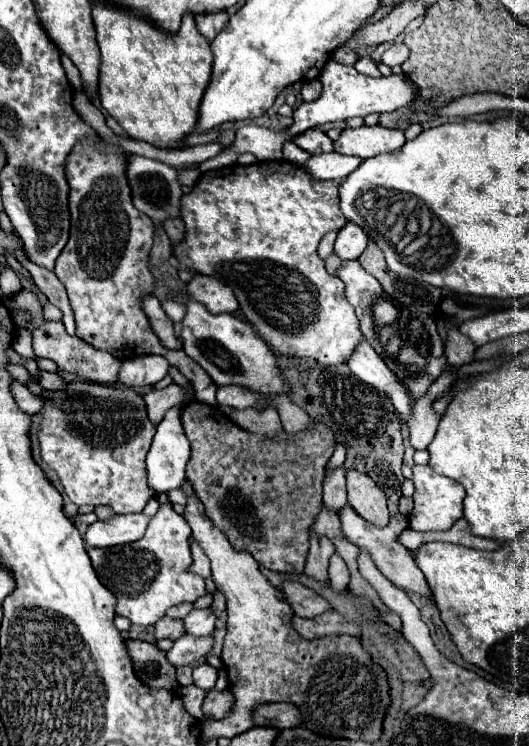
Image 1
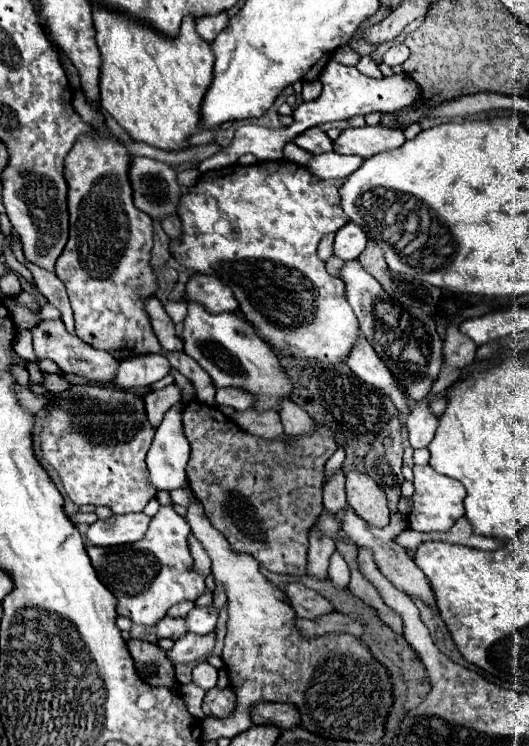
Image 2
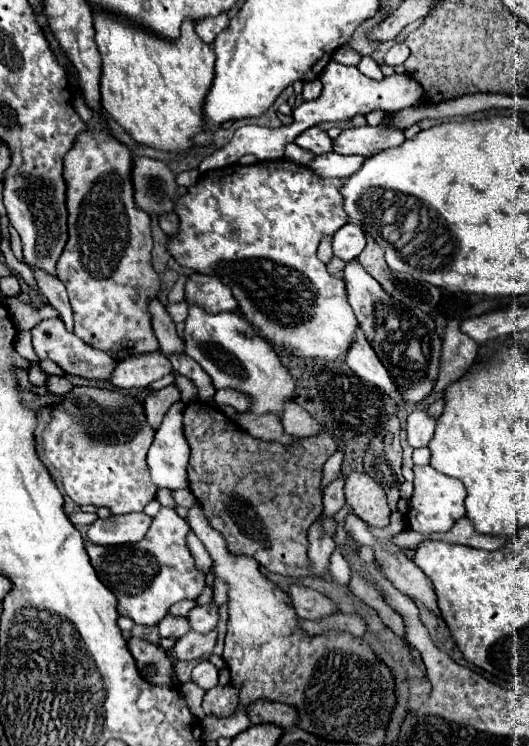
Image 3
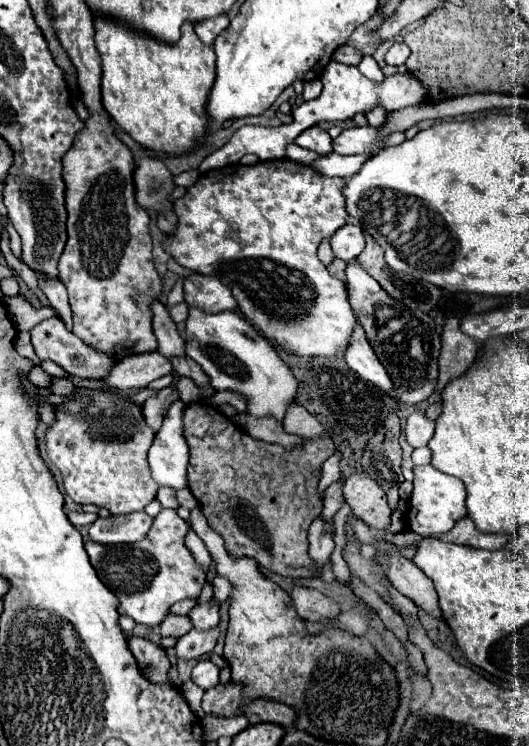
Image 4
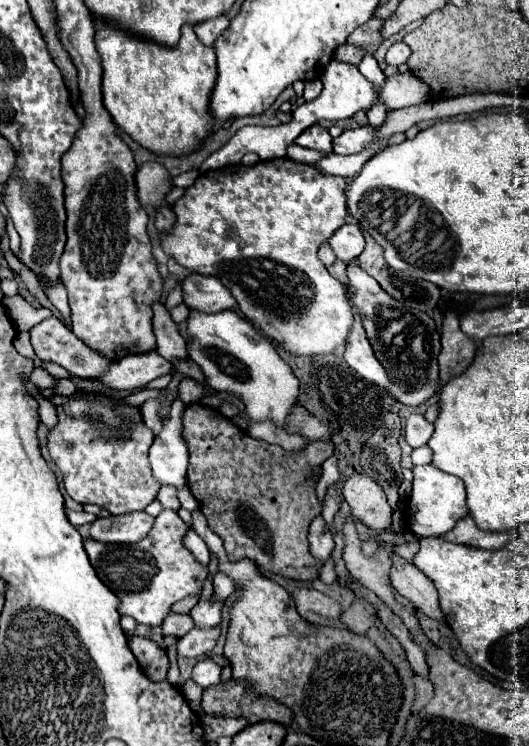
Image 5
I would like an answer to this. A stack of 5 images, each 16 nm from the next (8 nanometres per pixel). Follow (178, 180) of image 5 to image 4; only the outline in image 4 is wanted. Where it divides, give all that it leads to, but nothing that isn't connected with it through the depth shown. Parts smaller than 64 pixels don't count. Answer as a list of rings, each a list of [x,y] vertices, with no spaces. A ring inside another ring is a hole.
[[[190,170],[177,175],[174,182],[178,187],[189,188],[196,183],[199,177],[200,172],[198,170]]]

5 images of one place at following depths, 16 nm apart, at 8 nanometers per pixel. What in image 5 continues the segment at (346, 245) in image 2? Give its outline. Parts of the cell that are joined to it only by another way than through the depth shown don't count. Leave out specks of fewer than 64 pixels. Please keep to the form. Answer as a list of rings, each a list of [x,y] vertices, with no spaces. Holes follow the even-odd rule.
[[[344,224],[342,228],[338,228],[332,234],[330,246],[332,246],[336,258],[344,260],[346,264],[356,260],[360,256],[360,252],[364,250],[364,236],[362,236],[360,226],[356,226],[356,224]]]

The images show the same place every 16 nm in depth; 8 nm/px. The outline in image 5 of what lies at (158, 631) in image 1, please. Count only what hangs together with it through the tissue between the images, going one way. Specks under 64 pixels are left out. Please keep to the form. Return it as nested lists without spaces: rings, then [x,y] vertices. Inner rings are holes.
[[[168,614],[164,624],[162,624],[162,636],[182,638],[192,628],[194,628],[194,624],[192,624],[192,618],[188,614]]]

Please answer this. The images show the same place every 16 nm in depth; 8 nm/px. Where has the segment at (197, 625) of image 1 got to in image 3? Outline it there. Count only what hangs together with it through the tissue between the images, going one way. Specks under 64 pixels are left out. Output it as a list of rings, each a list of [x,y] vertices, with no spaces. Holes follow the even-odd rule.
[[[208,604],[208,606],[196,606],[188,612],[186,616],[188,624],[190,624],[190,630],[194,632],[210,632],[216,628],[216,622],[218,622],[218,610],[214,604]]]

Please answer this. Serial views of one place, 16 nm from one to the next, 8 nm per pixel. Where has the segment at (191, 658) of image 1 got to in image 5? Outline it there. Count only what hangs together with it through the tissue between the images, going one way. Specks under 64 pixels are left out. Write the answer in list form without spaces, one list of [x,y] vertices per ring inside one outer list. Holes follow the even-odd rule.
[[[192,628],[186,636],[182,636],[176,644],[176,654],[184,658],[198,658],[198,656],[208,656],[212,648],[216,646],[216,640],[220,636],[220,628],[208,628],[208,630],[198,630]]]

